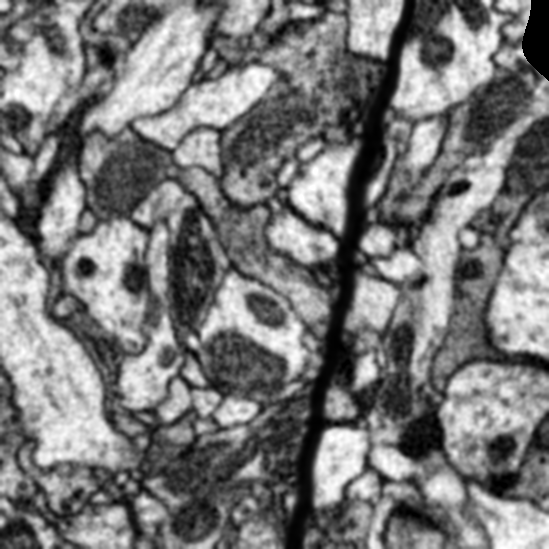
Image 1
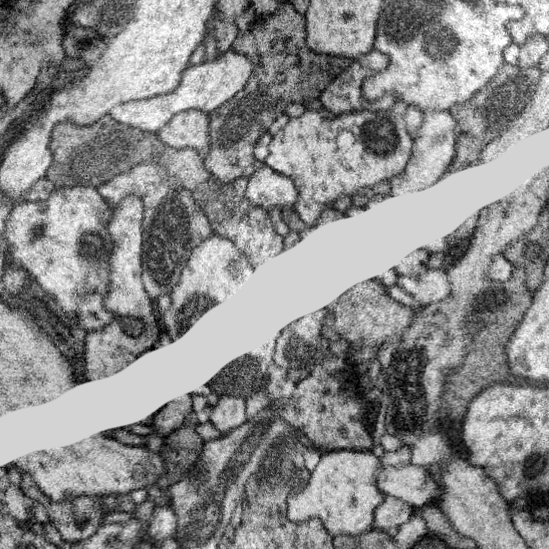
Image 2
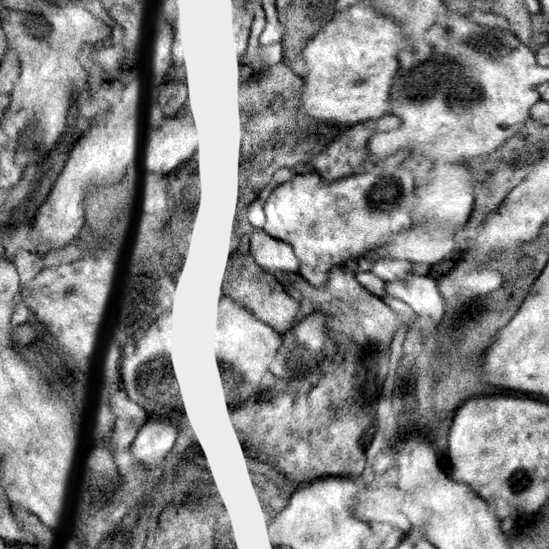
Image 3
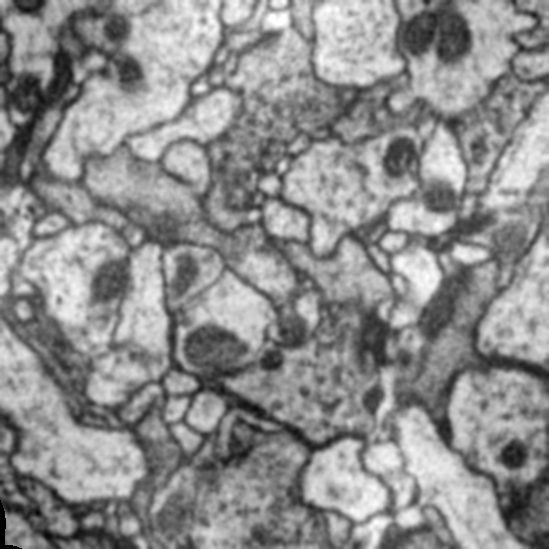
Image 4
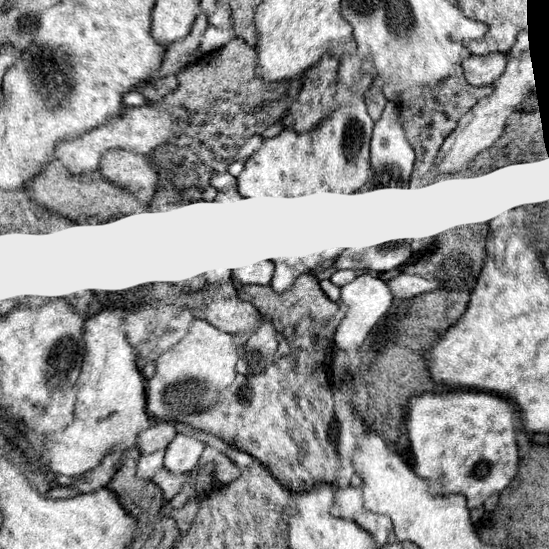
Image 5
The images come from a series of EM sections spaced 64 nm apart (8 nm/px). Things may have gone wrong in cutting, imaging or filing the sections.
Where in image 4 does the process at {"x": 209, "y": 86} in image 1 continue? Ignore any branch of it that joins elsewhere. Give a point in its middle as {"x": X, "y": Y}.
{"x": 207, "y": 117}

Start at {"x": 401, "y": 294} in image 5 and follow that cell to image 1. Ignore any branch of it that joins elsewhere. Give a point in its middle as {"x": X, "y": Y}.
{"x": 469, "y": 237}

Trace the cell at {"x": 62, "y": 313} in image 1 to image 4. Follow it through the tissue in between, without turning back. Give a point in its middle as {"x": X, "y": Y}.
{"x": 23, "y": 311}

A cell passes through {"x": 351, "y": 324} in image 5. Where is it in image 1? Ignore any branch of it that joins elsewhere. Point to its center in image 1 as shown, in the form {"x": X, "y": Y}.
{"x": 405, "y": 261}

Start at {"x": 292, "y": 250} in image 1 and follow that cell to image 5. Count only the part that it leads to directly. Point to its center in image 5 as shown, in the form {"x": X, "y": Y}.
{"x": 253, "y": 270}

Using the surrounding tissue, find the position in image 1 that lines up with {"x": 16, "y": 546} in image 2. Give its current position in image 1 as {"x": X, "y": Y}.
{"x": 6, "y": 523}

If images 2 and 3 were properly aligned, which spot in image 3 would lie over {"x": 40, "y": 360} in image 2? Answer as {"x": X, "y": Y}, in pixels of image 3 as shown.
{"x": 50, "y": 406}

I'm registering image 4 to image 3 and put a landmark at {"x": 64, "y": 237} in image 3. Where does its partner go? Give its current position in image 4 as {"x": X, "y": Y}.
{"x": 59, "y": 198}

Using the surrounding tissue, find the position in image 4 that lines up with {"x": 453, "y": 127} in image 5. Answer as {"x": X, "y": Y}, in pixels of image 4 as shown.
{"x": 509, "y": 138}

